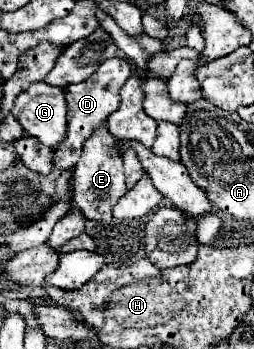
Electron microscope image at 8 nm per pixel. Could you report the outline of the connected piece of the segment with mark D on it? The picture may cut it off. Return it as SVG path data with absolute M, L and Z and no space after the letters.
M113 57L113 59L103 61L89 79L85 79L83 83L77 83L77 85L69 85L65 89L65 93L67 93L67 135L57 147L53 147L53 165L55 167L73 171L73 167L77 165L77 159L83 151L85 139L89 135L93 135L93 131L97 131L97 127L103 127L107 117L113 111L117 111L117 107L121 105L119 89L127 83L129 77L131 77L129 63Z

